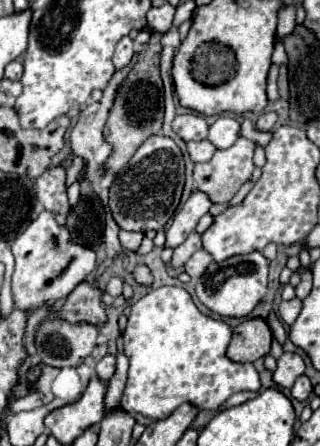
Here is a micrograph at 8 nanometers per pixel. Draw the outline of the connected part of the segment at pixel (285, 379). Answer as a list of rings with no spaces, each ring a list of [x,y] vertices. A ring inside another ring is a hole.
[[[284,353],[278,359],[278,365],[276,365],[276,371],[274,371],[272,379],[280,387],[292,387],[294,381],[300,375],[304,375],[304,361],[302,361],[302,357],[298,353]]]

